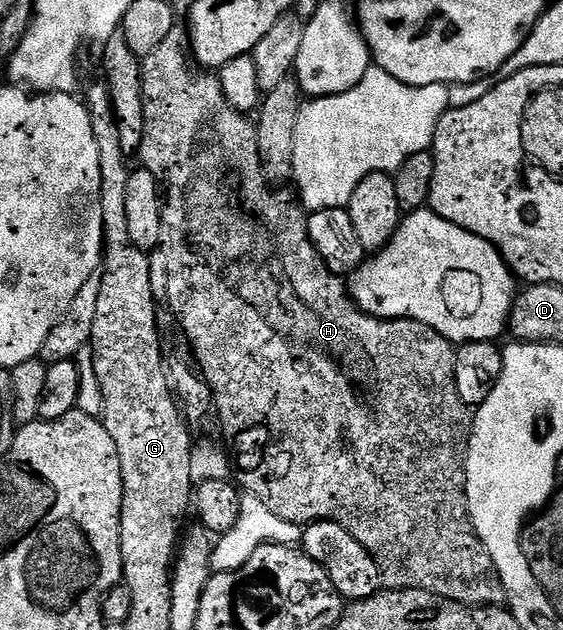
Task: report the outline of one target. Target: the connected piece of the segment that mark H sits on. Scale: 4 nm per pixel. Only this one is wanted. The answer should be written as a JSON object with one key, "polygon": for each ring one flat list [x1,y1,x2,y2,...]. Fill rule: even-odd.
{"polygon":[[175,24,172,32,168,32,168,37,147,58,141,59,142,95,144,96,144,140,140,144,137,157,139,159,142,158,141,165,145,170,152,172,158,177,161,189,164,191,164,201,162,203,162,245,160,247,160,257,164,260,166,271,168,272,168,288,166,289,164,302,165,305,170,305,172,313,178,314,179,320,182,321,182,330,186,333,186,338,190,341,191,348,194,349,195,359,193,358,193,361,196,363,197,369,200,371,202,377,205,378,206,384,210,388,212,406,213,409,218,409,218,422,222,425,222,434,230,441,230,450,228,449,229,457,232,459,236,470,238,466,239,472,242,473,242,482,240,481,241,489,245,493,256,495,264,504,264,508,268,508,268,512,276,512,276,516,280,516,280,520,294,522,300,527,305,527,311,522,328,521,340,524,368,551,372,556,372,560,376,560,378,570,382,573,383,587,387,590,431,590,432,592,436,592,438,596,444,596,448,600,456,600,460,604,468,604,469,606,503,605,506,602,506,589,496,572,492,556,488,556,484,544,478,539,477,534,474,533,474,521,470,518,470,509,466,503,466,451,470,444,472,410,471,407,464,404,464,400,460,400,460,392,456,392,456,380,454,379,455,343,449,342,444,336,440,336,440,332,436,332,432,328,428,328,411,318,377,318,358,309,358,306,350,296,347,283,339,275,334,274,326,267,326,261,320,257,318,249,312,244,308,236,308,224,306,223,308,214,307,211,302,209,301,202,298,201,297,197,291,191,289,194,286,190,270,190,271,183,263,171,262,158,258,154,258,145,256,144,257,125,247,115,236,112,236,108,232,108,228,104,228,100,224,100,224,92,220,88,218,79,213,73,199,72,195,69,191,59,188,57,187,46,187,31,181,25]]}

